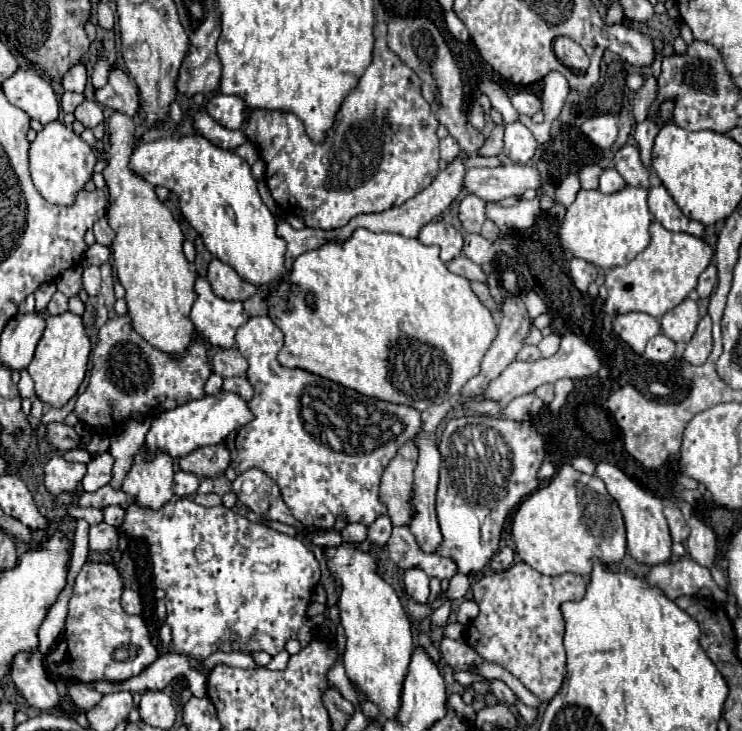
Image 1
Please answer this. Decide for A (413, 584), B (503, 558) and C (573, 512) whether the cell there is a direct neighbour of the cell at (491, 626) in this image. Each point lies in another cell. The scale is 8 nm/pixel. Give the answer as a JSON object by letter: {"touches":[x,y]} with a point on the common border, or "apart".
{"A":"apart","B":{"touches":[503,569]},"C":{"touches":[551,575]}}

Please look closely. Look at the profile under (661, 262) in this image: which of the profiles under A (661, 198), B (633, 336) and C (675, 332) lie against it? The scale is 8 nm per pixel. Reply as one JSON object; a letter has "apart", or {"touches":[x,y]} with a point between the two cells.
{"A":{"touches":[677,231]},"B":{"touches":[637,311]},"C":{"touches":[676,306]}}

